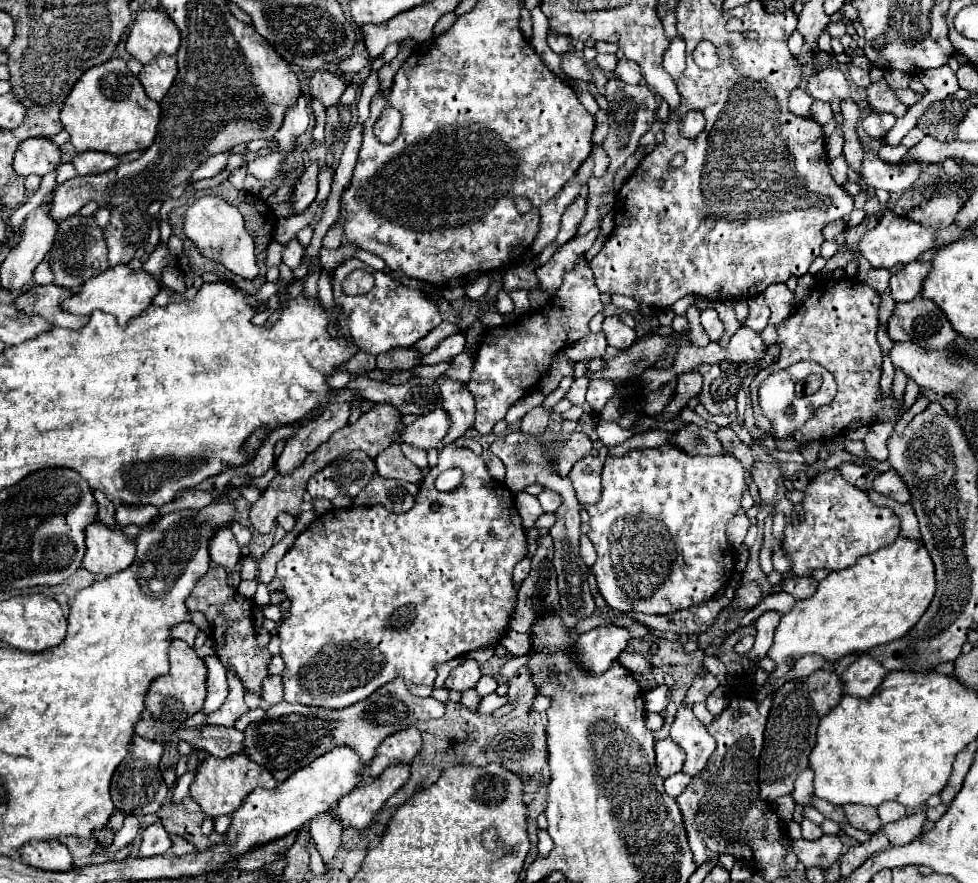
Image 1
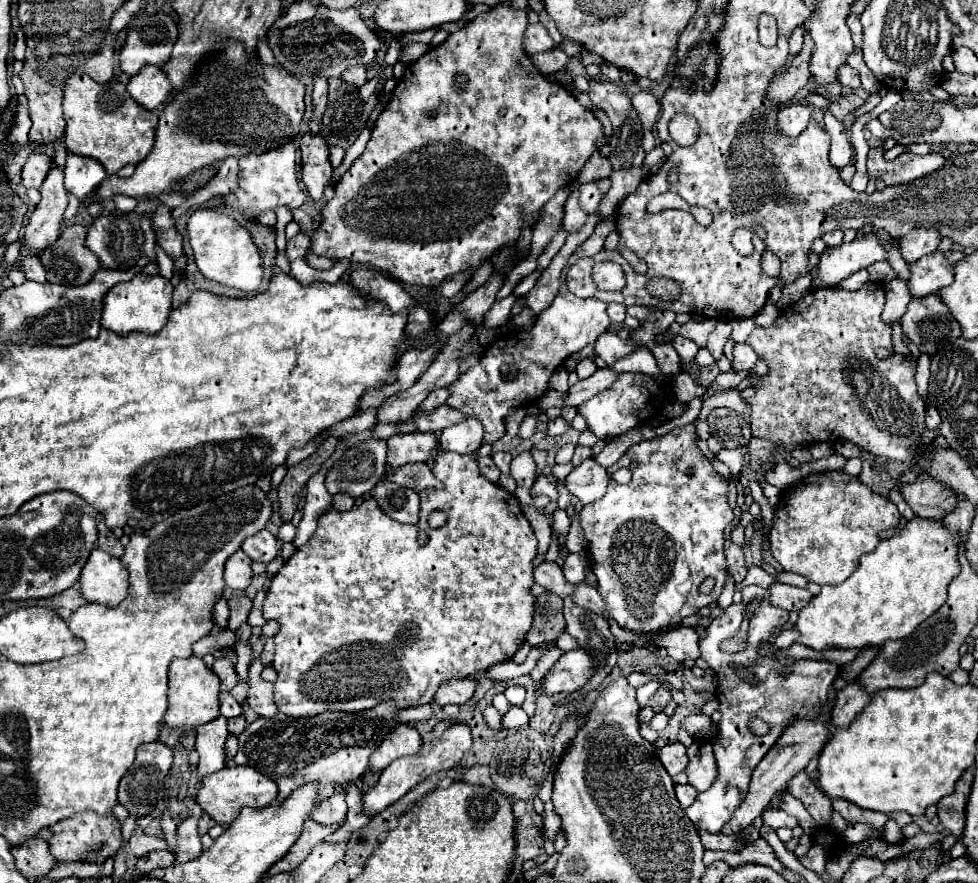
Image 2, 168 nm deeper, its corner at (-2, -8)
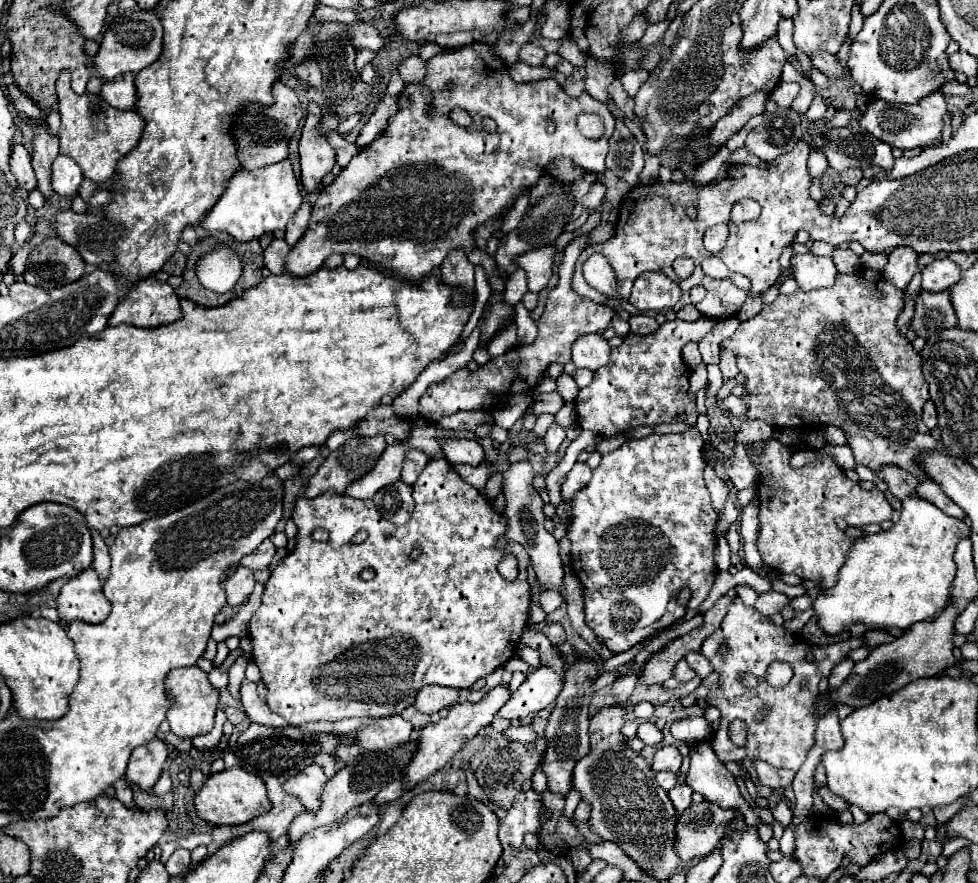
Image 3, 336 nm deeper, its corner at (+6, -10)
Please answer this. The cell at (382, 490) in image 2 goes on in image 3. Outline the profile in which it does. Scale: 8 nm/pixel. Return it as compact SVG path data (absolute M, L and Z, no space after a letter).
M402 480L384 486L374 494L374 504L378 512L382 514L384 520L390 520L396 526L402 526L408 522L412 510L414 510L414 500L412 500L412 486L404 484Z

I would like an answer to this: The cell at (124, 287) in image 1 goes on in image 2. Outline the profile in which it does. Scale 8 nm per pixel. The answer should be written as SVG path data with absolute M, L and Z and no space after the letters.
M136 274L128 282L120 282L108 290L104 296L104 310L100 324L116 334L132 334L132 332L146 332L156 334L166 324L172 306L172 284L162 278L160 274Z

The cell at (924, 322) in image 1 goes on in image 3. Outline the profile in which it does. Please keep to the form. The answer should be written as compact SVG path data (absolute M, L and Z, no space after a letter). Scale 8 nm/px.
M920 292L916 300L916 312L912 318L912 330L916 330L918 336L930 340L936 338L942 330L956 326L956 314L952 308L950 292Z

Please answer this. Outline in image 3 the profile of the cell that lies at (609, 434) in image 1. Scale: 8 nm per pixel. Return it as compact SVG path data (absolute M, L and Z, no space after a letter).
M700 318L696 322L666 320L654 334L638 336L628 334L624 342L610 352L610 364L596 370L596 376L588 388L578 392L574 402L578 422L584 430L610 438L636 426L656 426L660 422L686 422L696 424L696 400L690 398L690 368L682 360L682 348L686 342L702 340L714 322Z

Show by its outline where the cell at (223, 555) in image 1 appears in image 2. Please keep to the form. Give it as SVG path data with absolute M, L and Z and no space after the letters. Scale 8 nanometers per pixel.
M242 550L232 554L232 558L228 558L226 568L224 568L226 586L232 588L232 590L244 590L250 584L250 578L252 578L250 564L252 564L252 560Z

